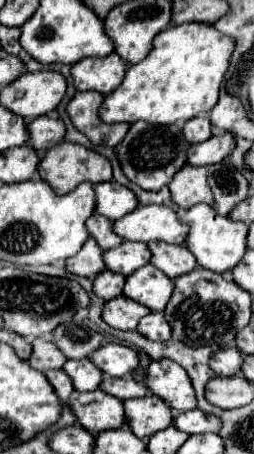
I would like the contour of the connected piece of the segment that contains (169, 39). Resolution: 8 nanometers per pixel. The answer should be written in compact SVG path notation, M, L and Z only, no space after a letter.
M179 24L161 30L153 40L149 56L129 66L119 88L103 100L99 118L107 124L145 120L149 124L167 126L207 114L217 104L219 86L229 68L233 50L235 42L209 24Z

